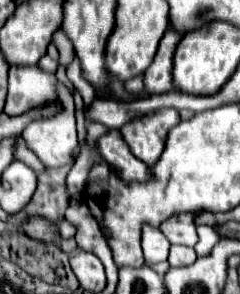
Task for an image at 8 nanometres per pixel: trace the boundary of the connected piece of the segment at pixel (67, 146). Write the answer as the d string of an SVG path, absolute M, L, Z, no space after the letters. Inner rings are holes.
M60 82L57 83L57 94L64 105L63 112L53 118L29 122L21 134L27 148L33 150L47 168L71 164L75 148L79 146L73 96Z

